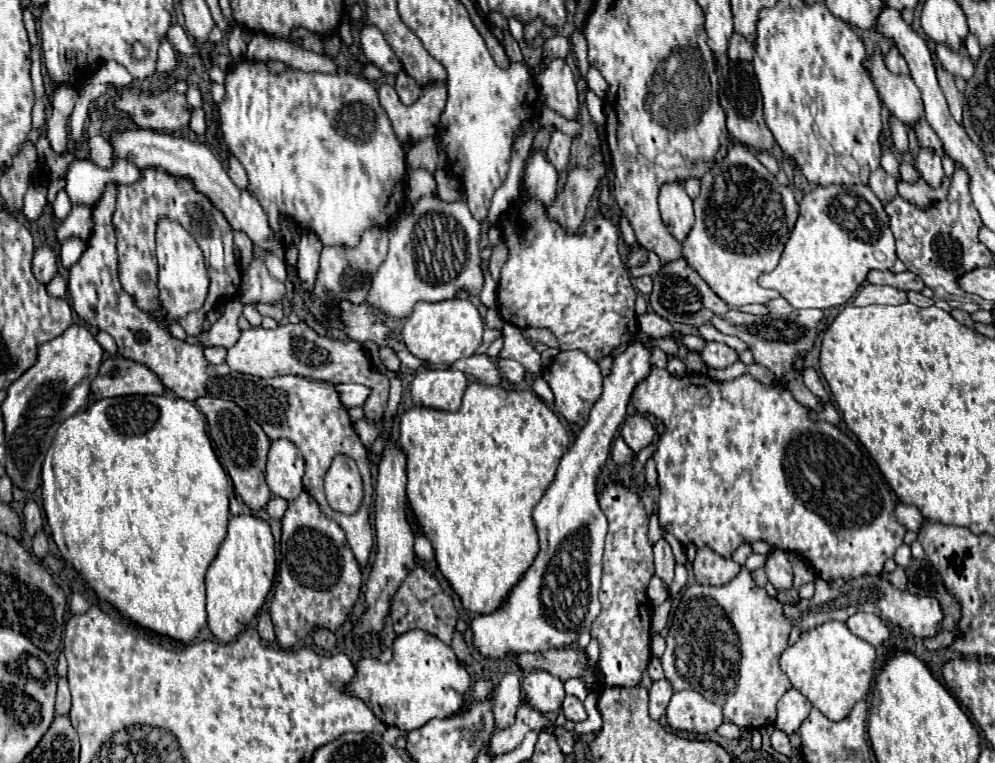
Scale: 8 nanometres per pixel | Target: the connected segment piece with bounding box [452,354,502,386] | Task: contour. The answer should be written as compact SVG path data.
M486 354L470 356L470 358L460 358L460 360L454 362L452 370L460 370L464 374L472 374L482 384L486 384L486 386L500 386L500 382L502 382L500 370L496 368L494 360L490 360Z

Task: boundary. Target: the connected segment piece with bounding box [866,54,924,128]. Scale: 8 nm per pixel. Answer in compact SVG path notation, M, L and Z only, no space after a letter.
M874 54L866 60L866 68L870 70L874 84L882 102L888 110L908 128L912 128L924 116L924 102L920 98L920 88L912 82L912 76L892 74L882 64L882 54Z

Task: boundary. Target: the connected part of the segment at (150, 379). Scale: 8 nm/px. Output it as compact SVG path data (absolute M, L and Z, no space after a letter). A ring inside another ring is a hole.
M110 356L92 380L92 394L96 400L128 394L164 394L164 386L144 364L124 356Z

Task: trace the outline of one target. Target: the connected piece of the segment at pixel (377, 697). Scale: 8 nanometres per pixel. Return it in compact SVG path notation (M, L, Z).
M410 630L394 640L394 656L388 664L374 658L360 660L356 678L346 686L346 692L362 698L384 724L410 732L432 718L446 718L458 712L464 706L468 688L470 676L452 648L428 632Z

